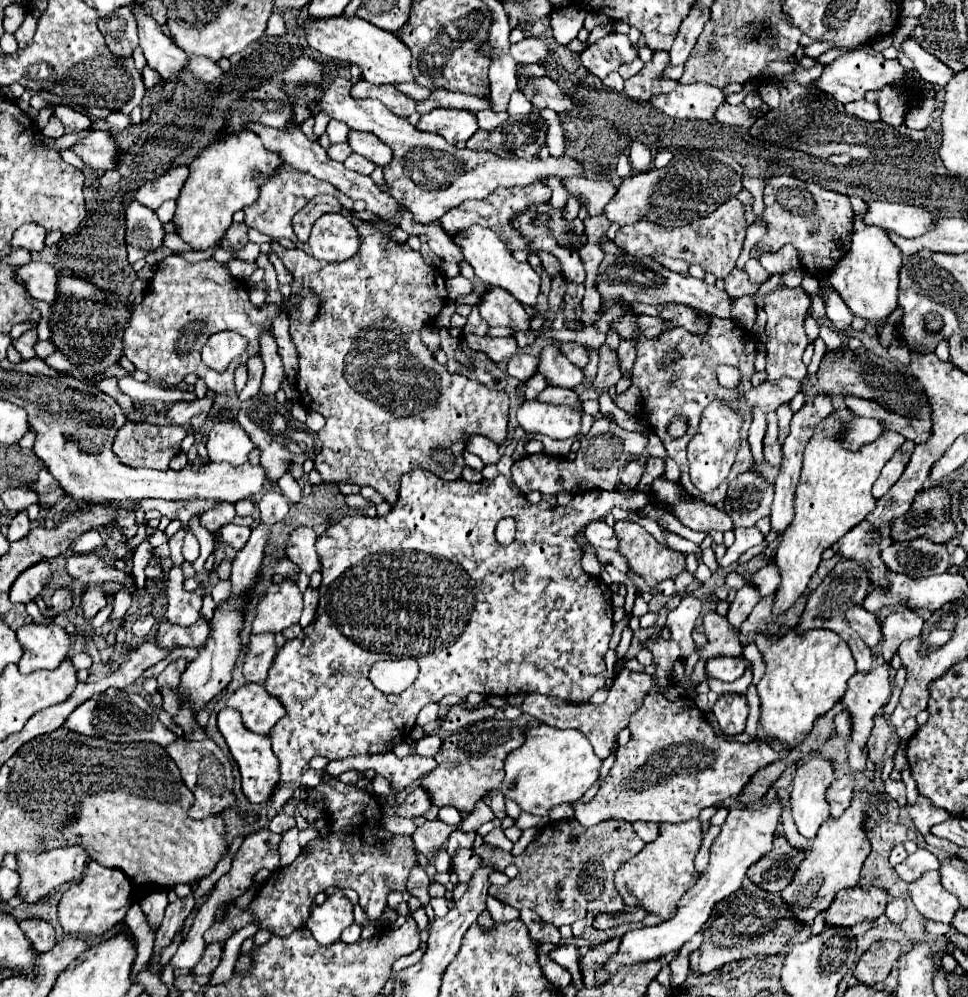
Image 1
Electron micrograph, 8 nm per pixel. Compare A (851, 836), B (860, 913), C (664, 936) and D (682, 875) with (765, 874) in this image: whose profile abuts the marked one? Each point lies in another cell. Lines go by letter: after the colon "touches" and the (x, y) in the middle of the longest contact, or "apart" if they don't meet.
A: touches (793, 875)
B: apart
C: touches (759, 859)
D: apart

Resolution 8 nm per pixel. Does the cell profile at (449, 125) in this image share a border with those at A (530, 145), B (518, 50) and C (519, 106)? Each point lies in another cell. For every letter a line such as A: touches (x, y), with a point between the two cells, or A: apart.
A: touches (471, 135)
B: apart
C: apart

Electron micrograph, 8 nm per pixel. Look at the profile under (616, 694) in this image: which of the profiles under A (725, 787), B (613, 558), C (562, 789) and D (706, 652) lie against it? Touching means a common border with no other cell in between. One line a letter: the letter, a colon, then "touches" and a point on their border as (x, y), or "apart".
A: touches (641, 703)
B: apart
C: touches (579, 732)
D: apart

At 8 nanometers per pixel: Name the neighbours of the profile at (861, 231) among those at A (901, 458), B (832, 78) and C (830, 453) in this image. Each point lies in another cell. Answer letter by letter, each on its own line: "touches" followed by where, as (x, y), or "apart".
A: apart
B: apart
C: apart

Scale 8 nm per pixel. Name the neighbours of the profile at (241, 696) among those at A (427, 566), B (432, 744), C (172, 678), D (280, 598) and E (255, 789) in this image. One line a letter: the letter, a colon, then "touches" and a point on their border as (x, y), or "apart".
A: touches (281, 704)
B: apart
C: apart
D: apart
E: touches (244, 724)

